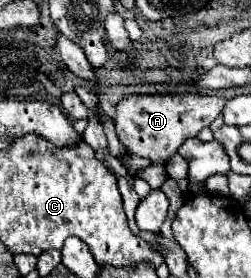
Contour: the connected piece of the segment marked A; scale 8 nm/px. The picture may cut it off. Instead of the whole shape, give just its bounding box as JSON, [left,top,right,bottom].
[116,95,226,163]

